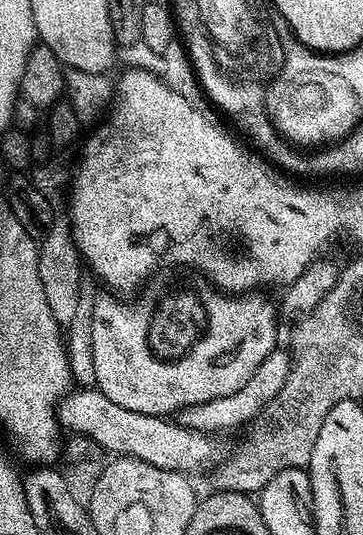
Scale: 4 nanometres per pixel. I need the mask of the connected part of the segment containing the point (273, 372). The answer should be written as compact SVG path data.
M277 347L270 355L266 355L266 359L260 364L258 371L254 371L254 375L250 375L250 379L246 379L246 384L238 391L234 391L234 395L226 395L222 399L212 399L210 403L194 403L190 407L181 409L178 414L179 424L199 433L224 435L227 429L236 429L239 425L246 424L245 426L247 426L249 423L255 422L267 409L269 403L275 401L278 391L282 391L292 370L293 356L291 352L285 350L283 353L282 349Z

